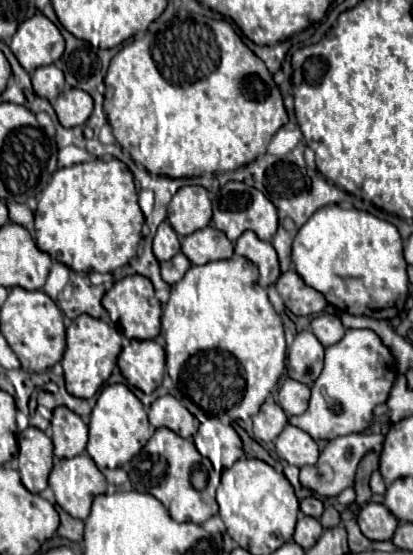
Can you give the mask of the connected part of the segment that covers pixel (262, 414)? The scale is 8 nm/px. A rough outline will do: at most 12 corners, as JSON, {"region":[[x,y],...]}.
{"region":[[266,400],[254,416],[254,436],[262,442],[278,438],[286,412]]}

